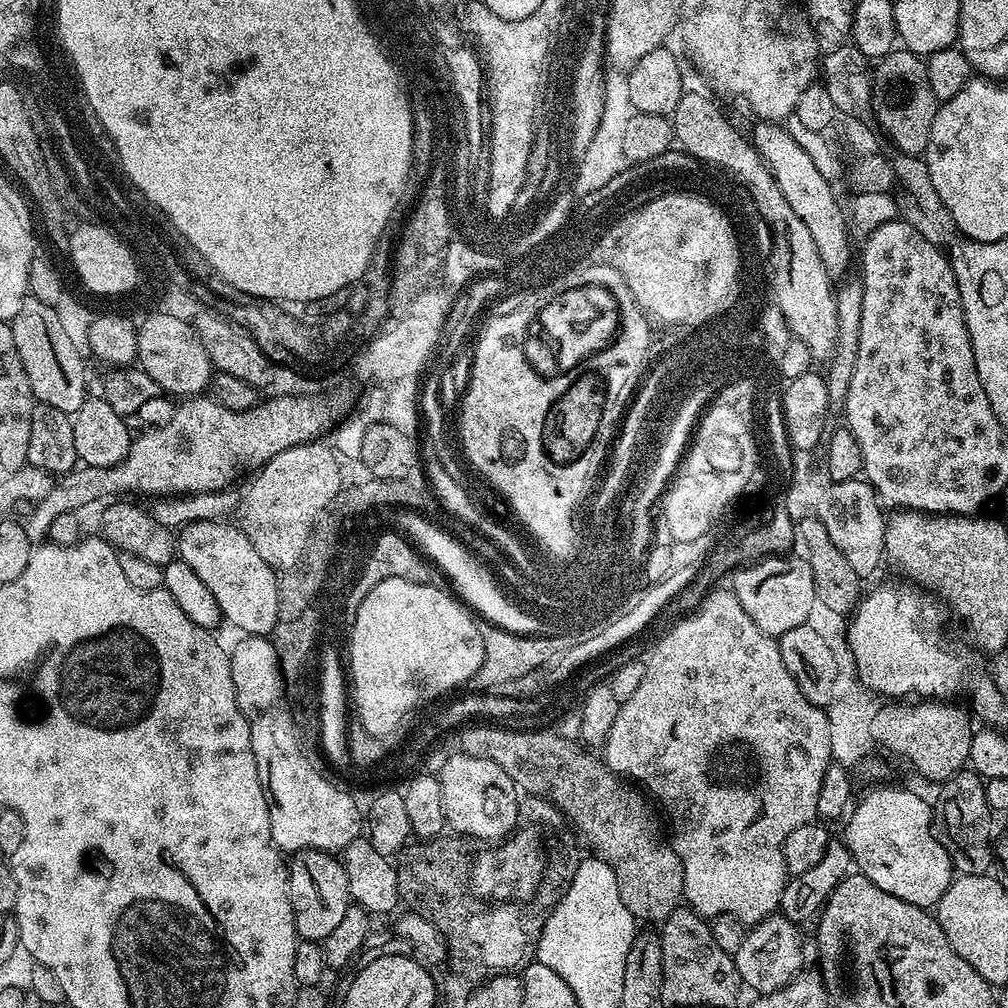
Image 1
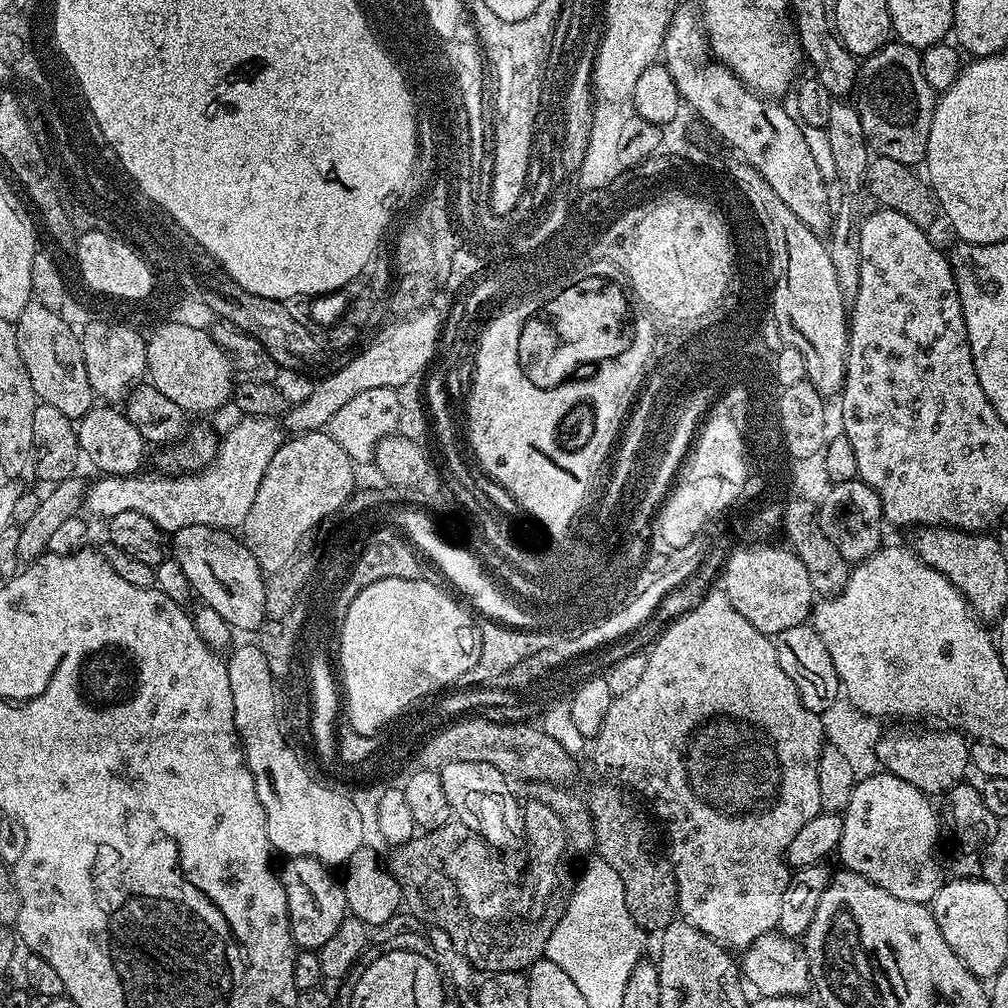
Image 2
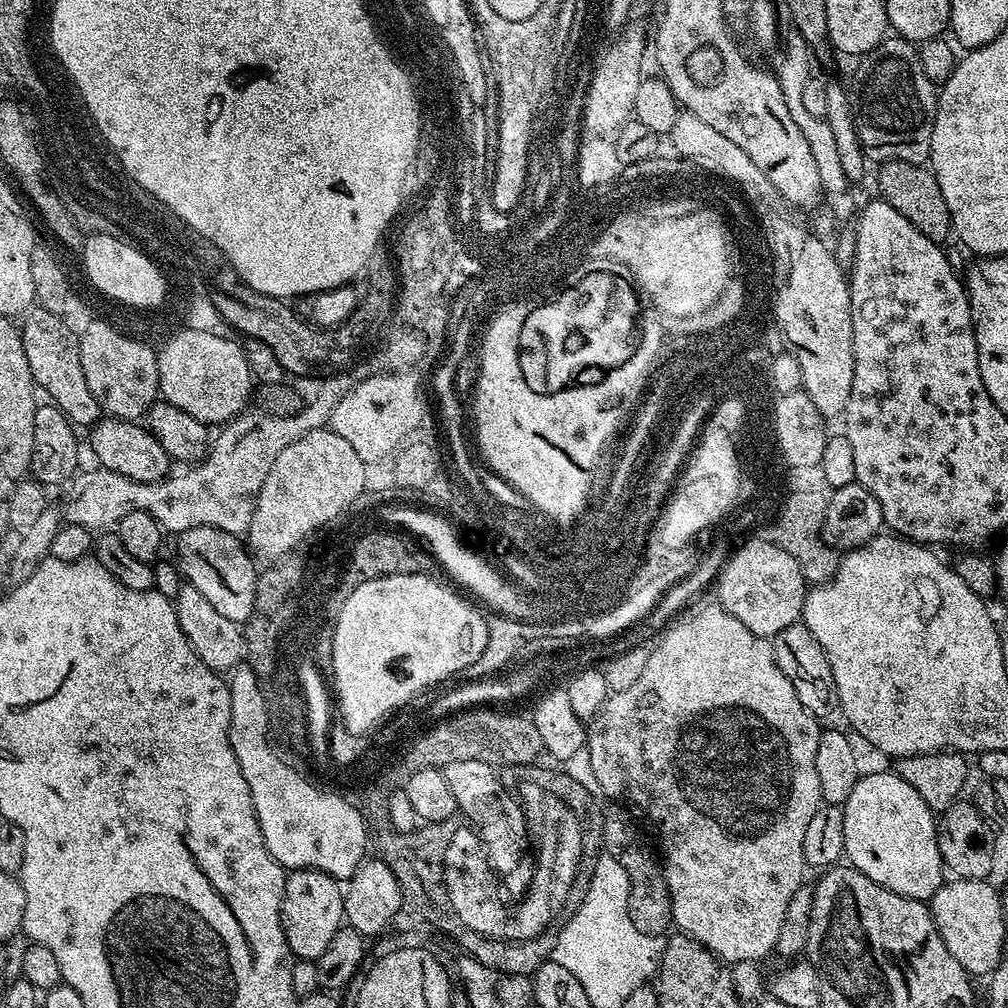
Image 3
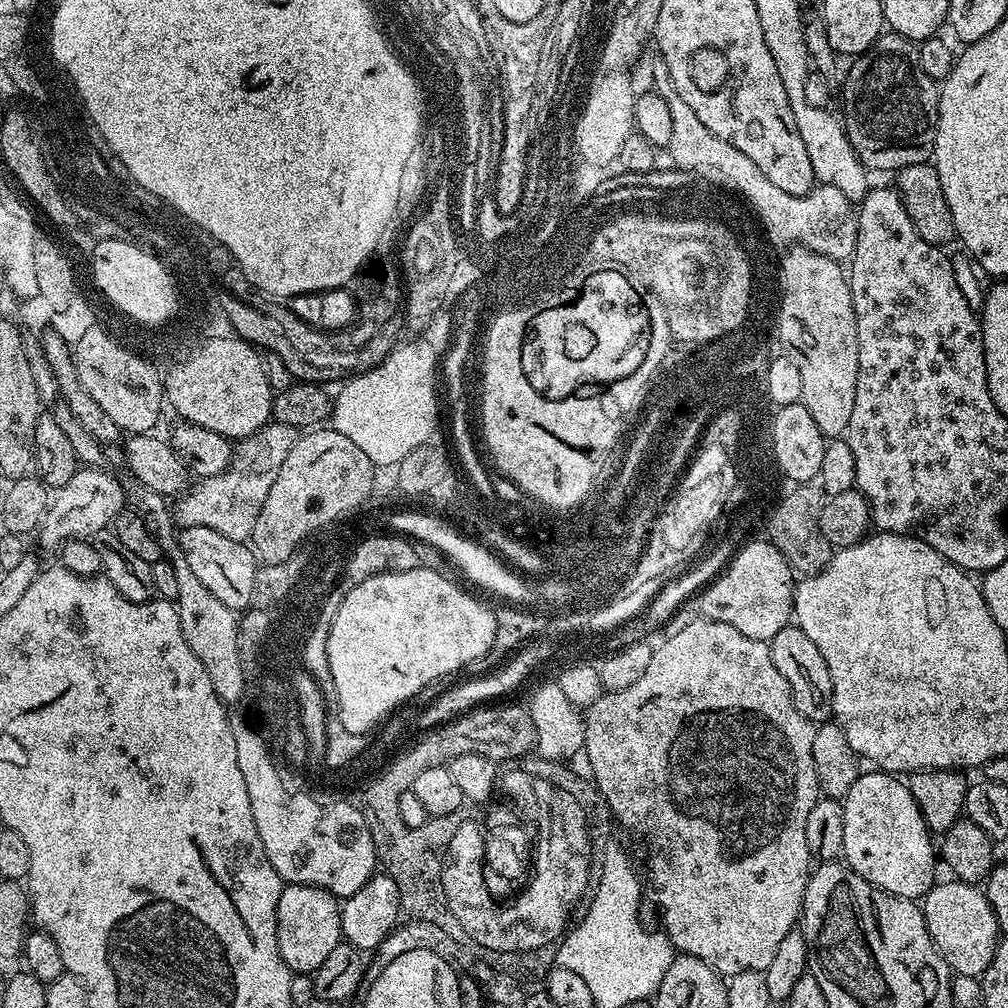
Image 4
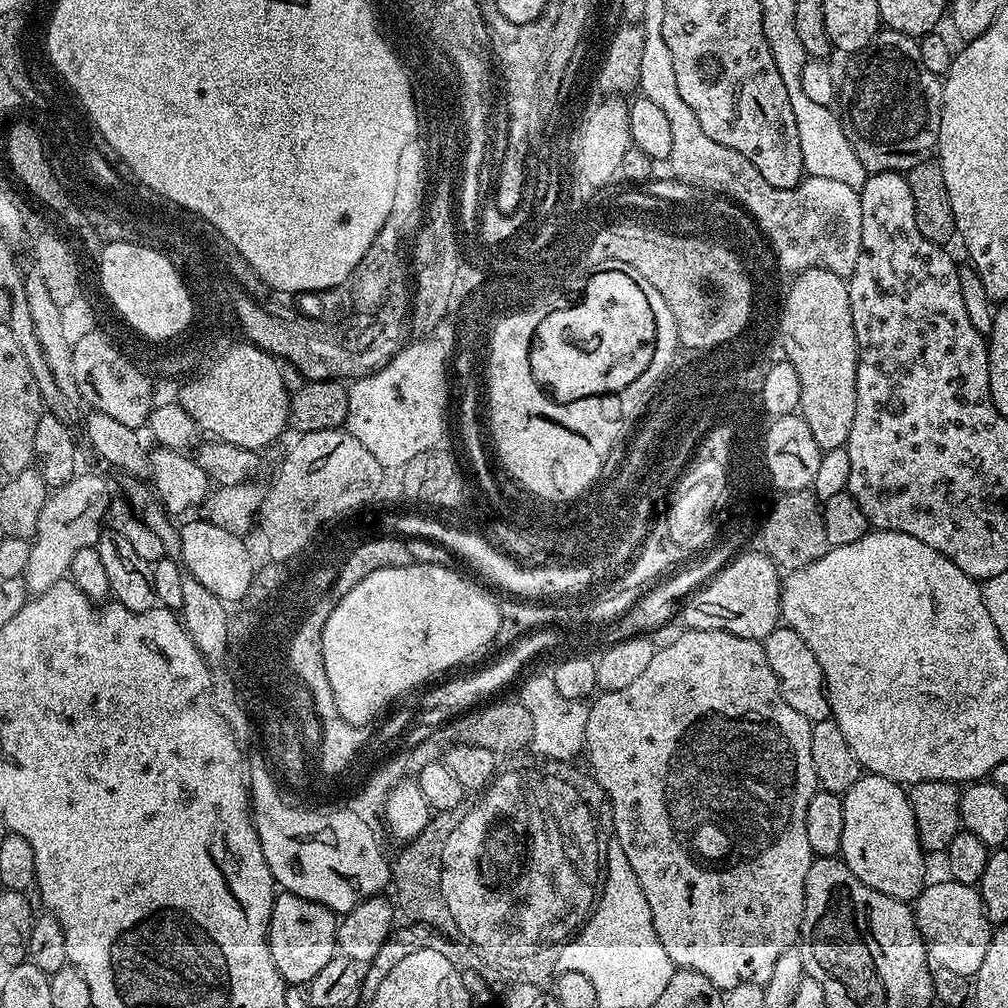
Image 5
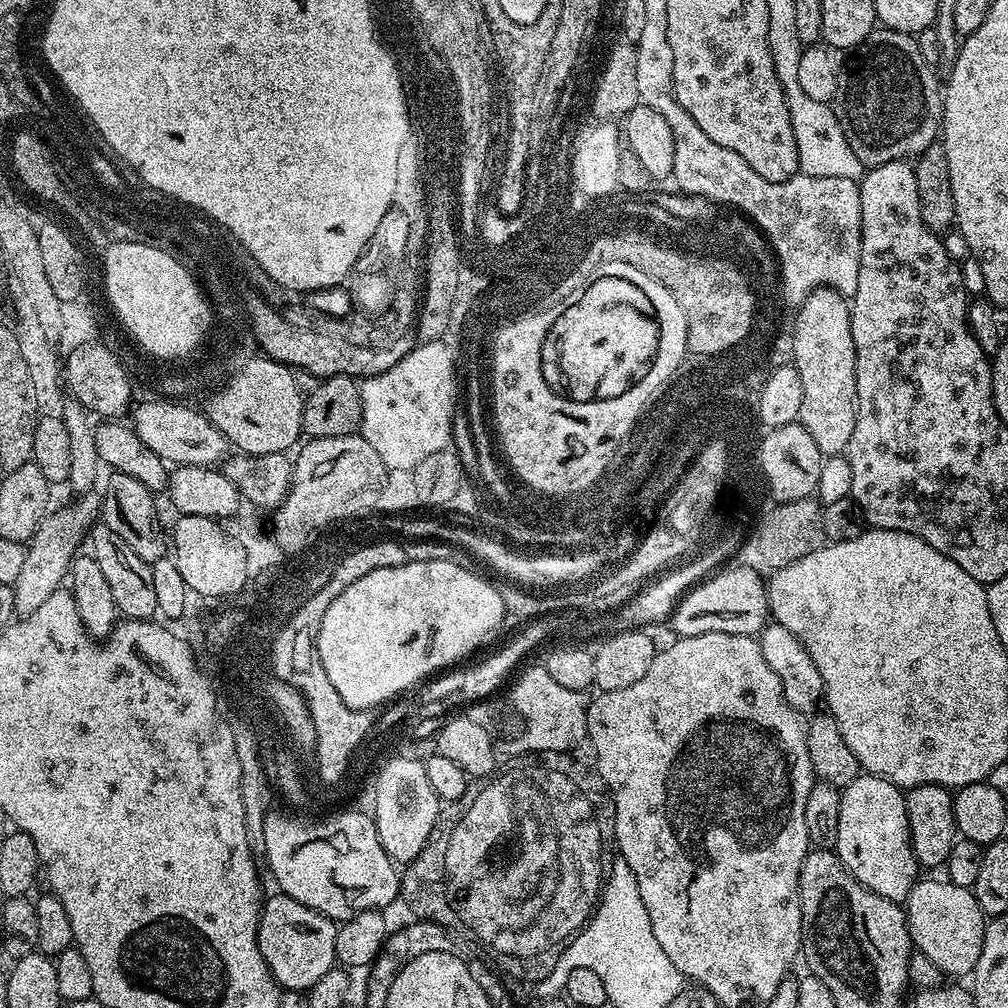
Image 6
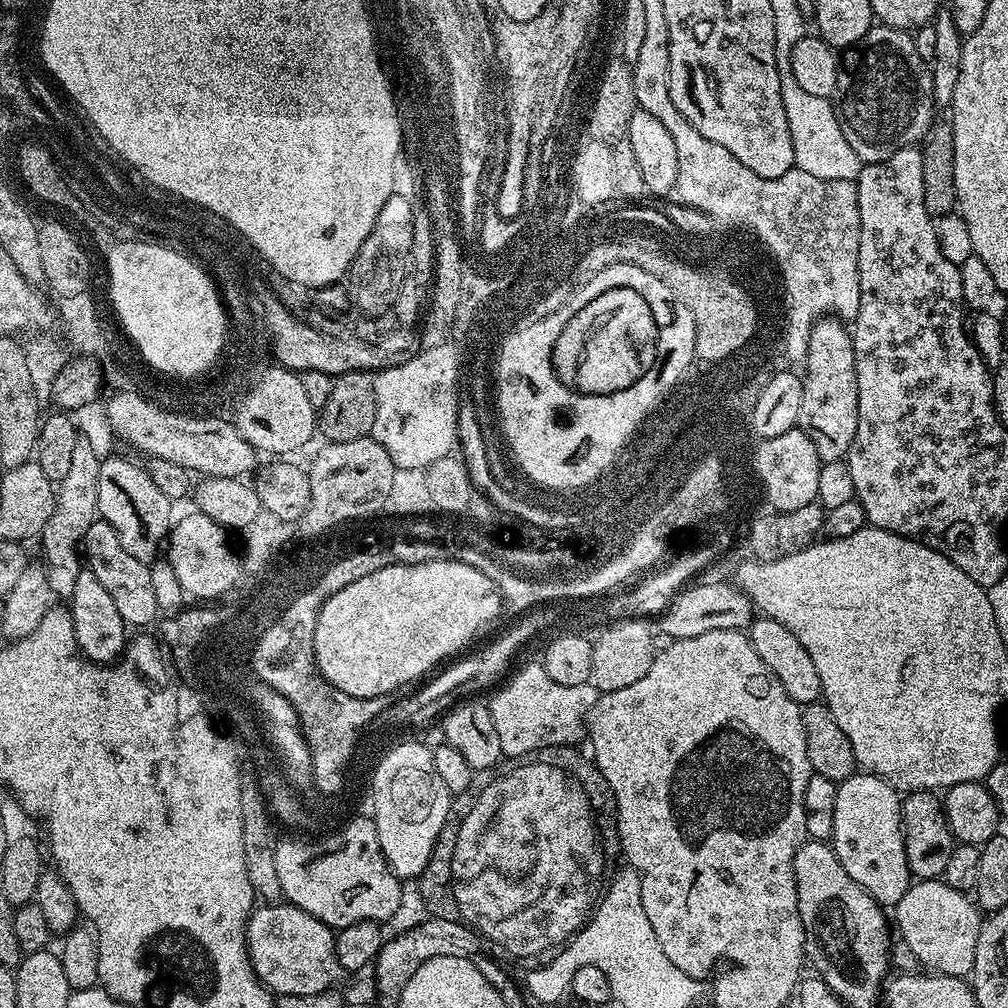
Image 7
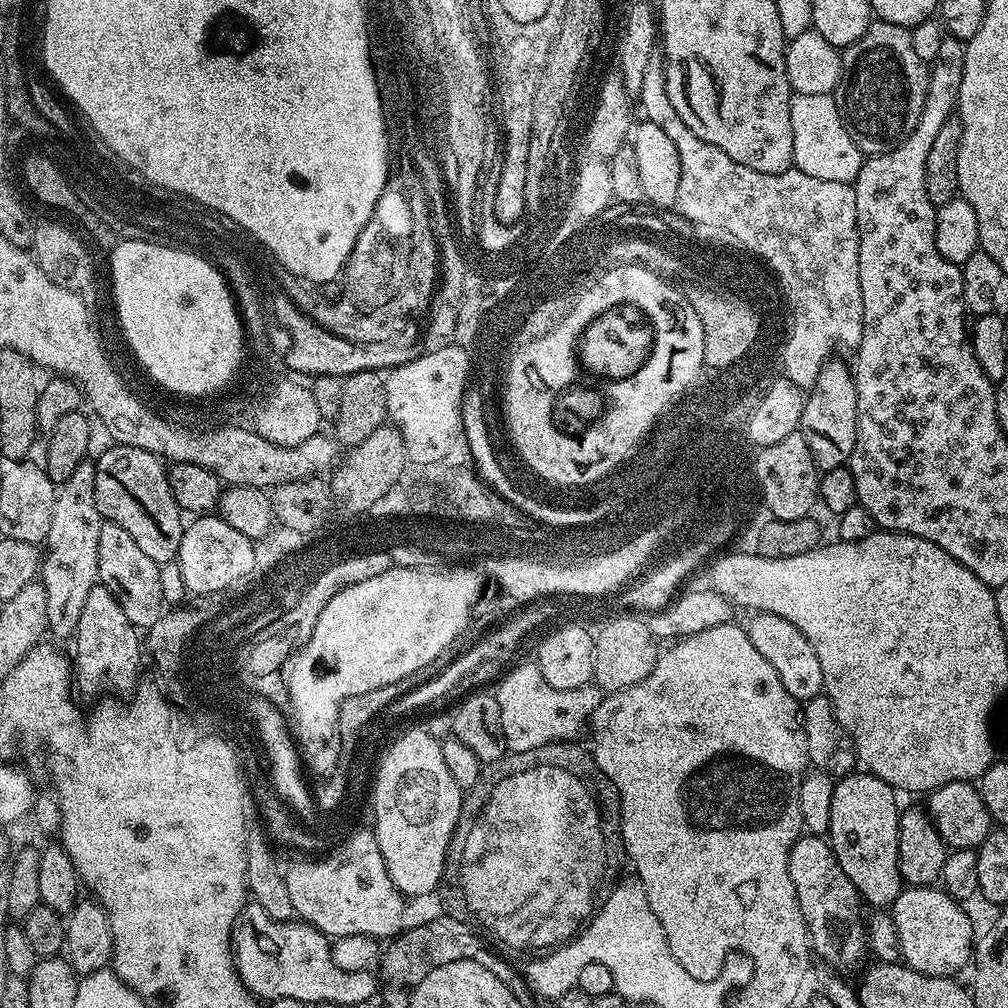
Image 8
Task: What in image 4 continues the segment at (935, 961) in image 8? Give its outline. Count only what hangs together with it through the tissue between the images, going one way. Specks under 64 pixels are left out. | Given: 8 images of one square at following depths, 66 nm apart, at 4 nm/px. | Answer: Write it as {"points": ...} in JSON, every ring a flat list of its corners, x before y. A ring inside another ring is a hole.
{"points":[[948,878,945,884,937,882,932,885,932,889,922,897,922,907,926,930,930,930,930,938,949,969,955,975,983,977,994,958,998,943,994,910,990,910,990,902,984,897,983,891,977,885]]}

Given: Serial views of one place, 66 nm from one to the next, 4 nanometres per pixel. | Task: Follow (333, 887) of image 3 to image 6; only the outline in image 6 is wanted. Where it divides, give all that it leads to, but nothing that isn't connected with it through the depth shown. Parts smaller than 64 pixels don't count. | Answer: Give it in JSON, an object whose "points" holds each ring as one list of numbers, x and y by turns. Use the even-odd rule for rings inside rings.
{"points":[[275,894,263,901,260,909,260,925,258,926,258,946,262,950,262,958,272,972,272,977,284,990,307,990,313,988,332,968,337,967,336,959,336,929,337,925,329,916,323,916,310,906,302,906,294,898,283,894]]}

